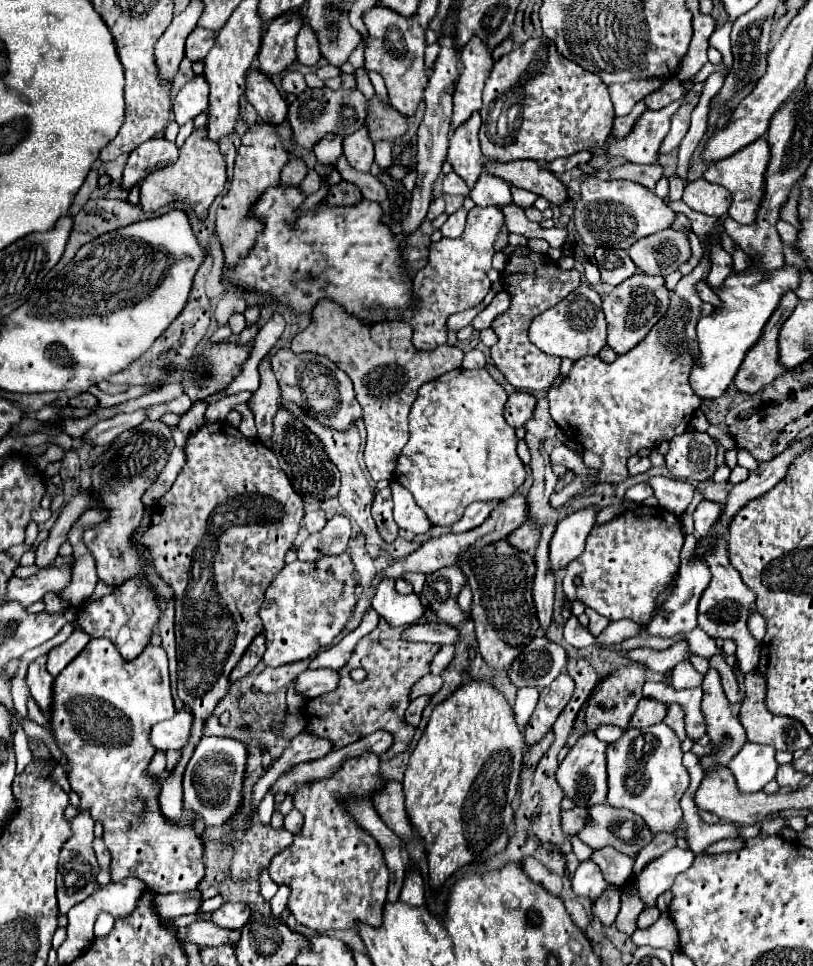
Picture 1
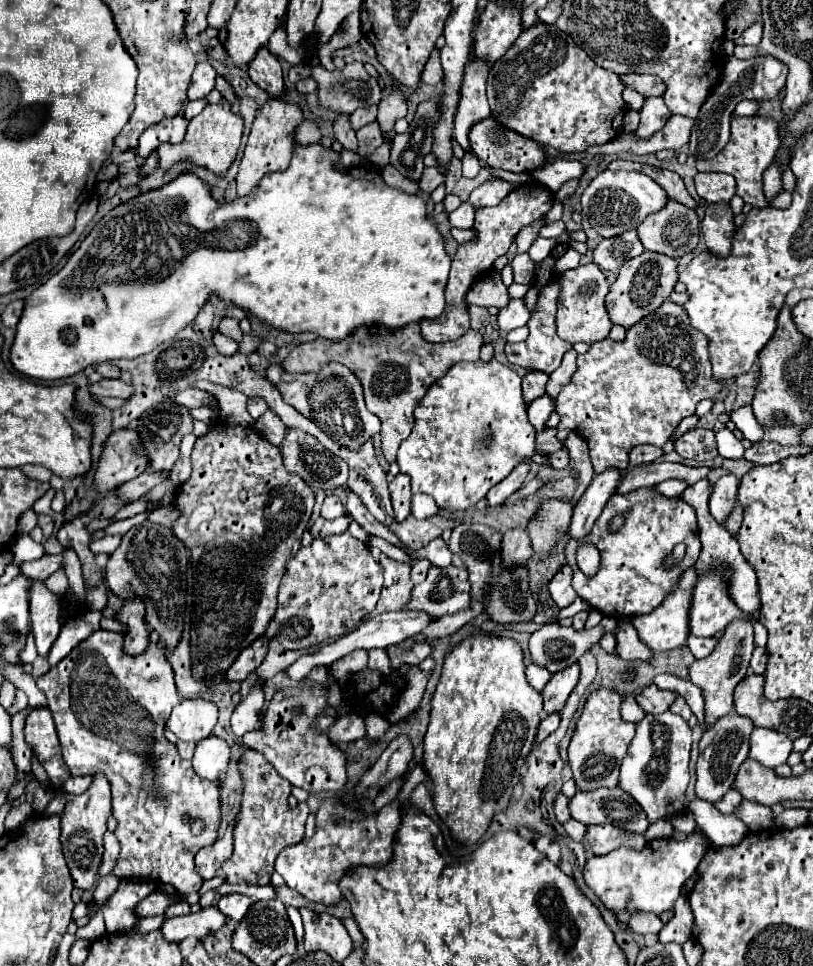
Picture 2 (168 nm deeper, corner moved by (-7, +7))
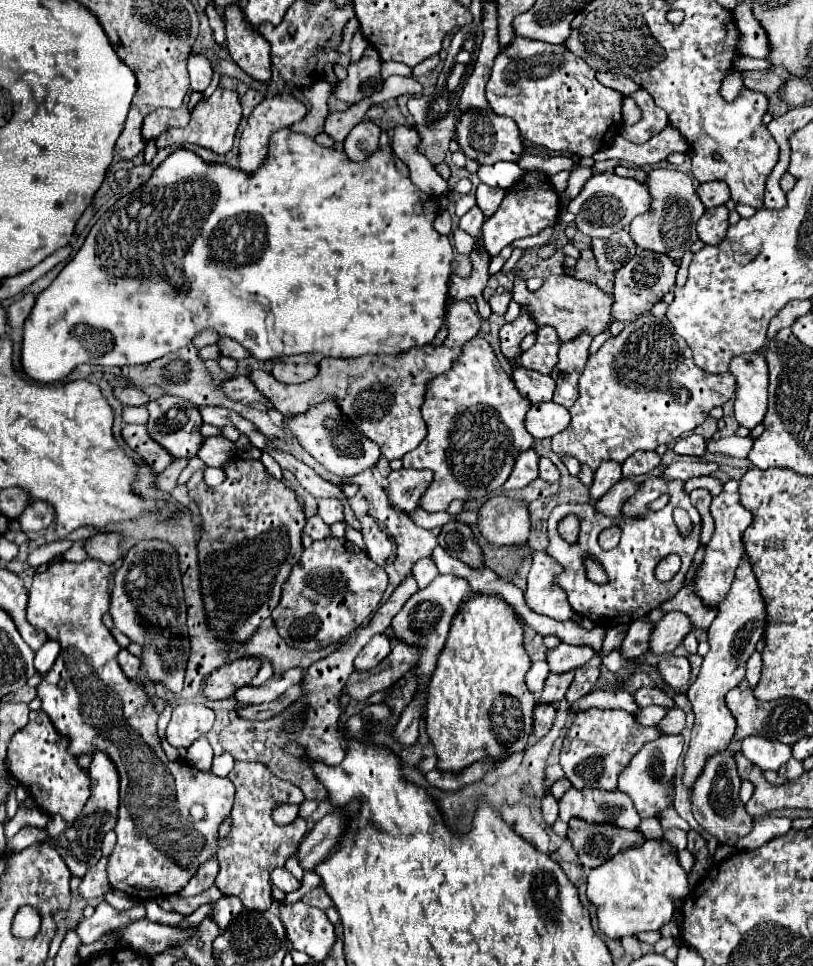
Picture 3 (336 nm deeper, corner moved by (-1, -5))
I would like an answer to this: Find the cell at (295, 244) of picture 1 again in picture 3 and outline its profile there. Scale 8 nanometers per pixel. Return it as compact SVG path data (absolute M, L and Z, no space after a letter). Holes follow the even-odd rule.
M280 129L270 141L268 161L252 175L240 169L206 165L190 151L174 151L152 177L136 189L132 195L114 203L90 229L84 245L72 261L60 271L60 275L44 289L32 307L24 323L22 337L22 369L24 373L42 385L58 383L66 379L78 365L144 365L168 353L186 347L202 329L216 329L220 335L236 339L250 355L258 359L274 359L300 353L322 353L324 357L358 357L364 353L402 353L416 345L428 345L438 333L444 321L444 301L448 299L448 279L452 275L452 245L446 235L434 231L432 221L438 213L436 197L422 193L410 177L402 177L390 157L388 147L376 151L368 161L354 163L336 149L326 149L314 143L312 137Z

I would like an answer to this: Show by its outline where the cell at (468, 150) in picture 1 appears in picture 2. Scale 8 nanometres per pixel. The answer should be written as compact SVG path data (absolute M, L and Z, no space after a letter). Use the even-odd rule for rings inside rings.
M472 59L470 65L466 65L466 75L462 79L458 97L458 113L454 117L454 137L464 147L464 151L470 151L470 127L484 117L490 117L490 105L486 97L488 71L490 69L484 59Z

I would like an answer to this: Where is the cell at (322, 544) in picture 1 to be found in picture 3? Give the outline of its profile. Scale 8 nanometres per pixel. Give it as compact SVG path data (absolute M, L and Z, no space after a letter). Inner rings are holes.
M314 515L312 519L306 521L304 533L306 533L308 537L312 537L314 541L318 541L318 539L326 539L326 537L330 537L330 527L324 525L324 521L322 521L318 515Z

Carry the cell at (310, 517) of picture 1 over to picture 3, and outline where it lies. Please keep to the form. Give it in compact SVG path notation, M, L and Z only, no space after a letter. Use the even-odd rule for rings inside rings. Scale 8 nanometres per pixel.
M320 499L318 503L318 515L326 525L334 525L344 519L342 515L342 505L338 499Z

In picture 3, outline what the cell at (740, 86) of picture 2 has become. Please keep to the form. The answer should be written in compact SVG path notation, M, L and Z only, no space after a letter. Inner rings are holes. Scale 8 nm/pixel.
M774 69L742 73L742 79L744 79L744 87L750 89L750 91L762 93L768 99L768 105L770 105L770 99L780 97L780 91L782 91L784 81L786 81L786 77L778 75Z

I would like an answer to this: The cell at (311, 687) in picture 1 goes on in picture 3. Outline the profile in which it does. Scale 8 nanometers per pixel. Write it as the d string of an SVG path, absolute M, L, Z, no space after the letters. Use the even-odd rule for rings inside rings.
M384 633L376 635L356 657L354 661L354 671L362 673L362 671L370 671L374 669L388 653L390 653L390 645L388 645L388 639L384 637Z

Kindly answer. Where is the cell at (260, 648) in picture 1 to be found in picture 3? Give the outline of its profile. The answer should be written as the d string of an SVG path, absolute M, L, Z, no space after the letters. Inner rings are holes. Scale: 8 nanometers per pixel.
M240 657L216 669L212 675L206 677L204 683L206 699L232 697L240 687L250 685L250 681L256 677L260 667L262 667L260 657Z

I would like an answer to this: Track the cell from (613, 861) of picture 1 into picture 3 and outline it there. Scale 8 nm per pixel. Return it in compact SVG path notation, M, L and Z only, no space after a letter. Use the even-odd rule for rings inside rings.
M570 821L568 825L568 839L572 841L584 867L600 867L616 853L630 847L640 847L646 841L640 831L612 829L610 825L590 827L584 825L584 821Z

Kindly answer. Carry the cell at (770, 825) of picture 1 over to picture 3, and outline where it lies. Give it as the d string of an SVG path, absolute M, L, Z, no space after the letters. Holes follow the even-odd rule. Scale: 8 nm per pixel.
M728 747L720 753L714 753L712 757L708 757L702 773L698 775L696 783L692 785L692 795L690 795L694 819L700 823L702 829L706 829L710 835L714 835L720 843L736 843L738 839L748 835L752 829L752 817L746 813L744 805L738 799L742 779L738 775L734 755L736 755L736 751Z

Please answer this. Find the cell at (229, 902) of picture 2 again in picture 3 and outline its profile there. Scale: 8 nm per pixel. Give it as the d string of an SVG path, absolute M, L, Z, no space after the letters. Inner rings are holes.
M220 897L216 903L214 903L214 909L212 909L212 919L216 921L216 925L220 929L226 929L228 923L242 911L242 903L240 899L236 897Z

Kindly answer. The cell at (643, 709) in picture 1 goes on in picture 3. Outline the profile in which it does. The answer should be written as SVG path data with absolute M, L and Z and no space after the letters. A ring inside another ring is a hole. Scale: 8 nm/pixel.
M642 687L634 693L634 701L640 709L648 707L648 705L660 705L660 707L666 707L666 709L672 709L674 707L674 699L664 693L664 691L658 691L654 687Z

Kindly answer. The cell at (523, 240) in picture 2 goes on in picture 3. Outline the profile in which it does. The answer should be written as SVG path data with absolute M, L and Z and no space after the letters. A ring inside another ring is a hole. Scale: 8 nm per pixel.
M518 271L514 273L513 299L527 307L534 321L548 321L562 343L574 341L576 337L588 333L592 337L604 333L610 323L610 307L612 307L612 297L606 295L600 287L596 287L590 281L576 279L572 275L550 275L546 283L538 291L527 290L525 279Z

